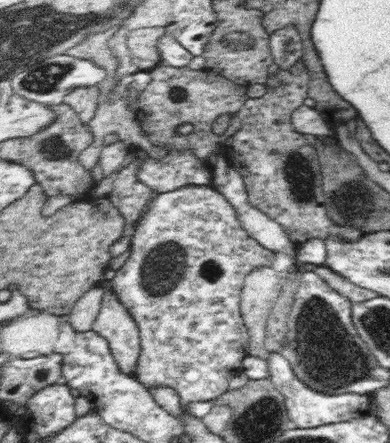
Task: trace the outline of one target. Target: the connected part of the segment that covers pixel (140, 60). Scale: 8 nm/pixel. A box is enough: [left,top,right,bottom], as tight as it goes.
[127,28,167,72]

